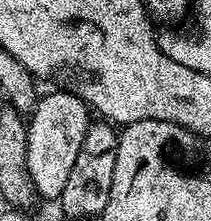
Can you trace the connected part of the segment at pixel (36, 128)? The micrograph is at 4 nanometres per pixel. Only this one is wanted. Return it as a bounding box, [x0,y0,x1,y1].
[27,91,90,202]

